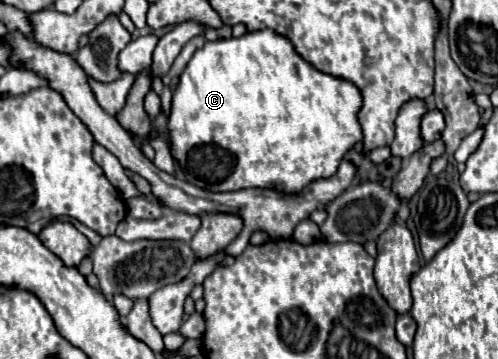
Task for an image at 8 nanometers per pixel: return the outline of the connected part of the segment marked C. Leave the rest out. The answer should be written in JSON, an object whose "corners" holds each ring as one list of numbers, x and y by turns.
{"corners":[[270,28,258,30,258,32,246,32,240,38,206,42,204,48,196,50,190,62,186,64,184,72,180,74,180,82,172,94,174,94,172,114,168,118,170,136,172,136,172,156,178,158,178,162,182,164,182,170,186,172,186,180,190,184,212,190,212,192,232,192,232,190,244,190,244,188,272,188,276,192,300,192,300,188,306,188,312,180,334,176,344,154,356,142,362,140,360,122,356,120,362,108,362,92,350,80,336,80,336,76,328,76,326,72,316,72,316,68,312,68,312,64,308,64,296,52,296,48,292,48,292,40,288,40,286,36,280,36,278,32,272,32]]}

